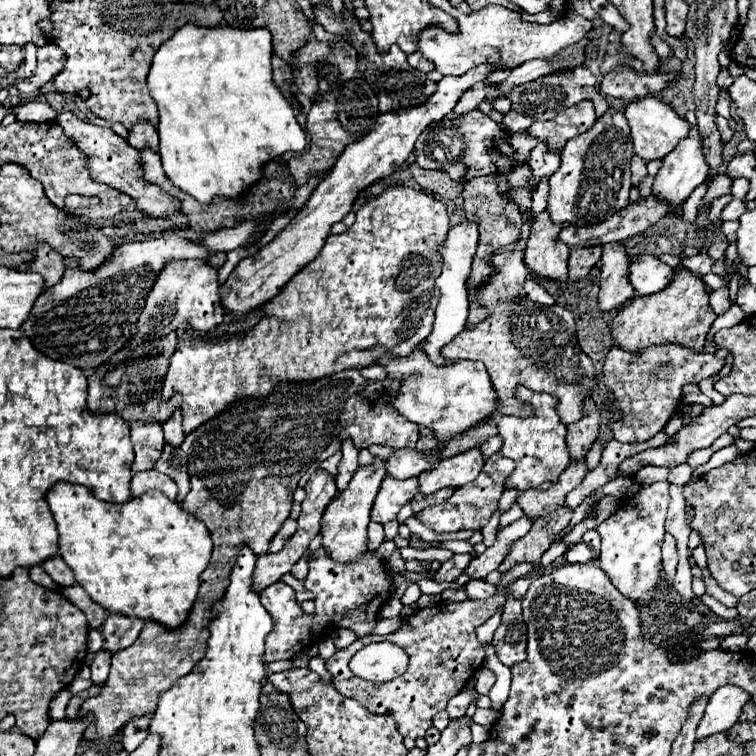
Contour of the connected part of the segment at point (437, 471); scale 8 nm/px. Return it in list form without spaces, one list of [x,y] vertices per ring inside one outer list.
[[[479,448],[467,450],[449,460],[441,460],[441,464],[431,472],[421,472],[419,492],[423,496],[429,496],[441,488],[461,488],[463,484],[469,484],[477,478],[483,464],[485,460]]]

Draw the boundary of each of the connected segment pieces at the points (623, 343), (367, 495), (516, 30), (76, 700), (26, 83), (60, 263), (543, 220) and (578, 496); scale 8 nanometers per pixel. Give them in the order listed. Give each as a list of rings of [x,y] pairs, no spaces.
[[[679,266],[675,270],[675,280],[671,282],[671,288],[667,288],[665,292],[657,292],[655,296],[639,296],[629,300],[611,320],[609,328],[613,344],[619,344],[619,348],[629,350],[631,354],[639,354],[645,348],[659,344],[679,344],[693,352],[703,352],[707,332],[715,318],[717,314],[709,306],[709,294],[703,280]]]
[[[375,460],[371,466],[359,468],[351,478],[349,488],[339,496],[335,496],[333,502],[327,506],[321,518],[321,536],[323,536],[321,546],[325,548],[327,556],[333,558],[335,562],[349,564],[367,550],[367,526],[371,522],[369,514],[383,478],[385,478],[385,462]]]
[[[491,6],[491,8],[483,8],[483,12],[471,12],[471,14],[457,12],[457,22],[459,22],[459,34],[455,36],[441,32],[441,28],[427,28],[427,32],[419,36],[419,52],[425,54],[425,58],[429,58],[431,62],[435,62],[441,74],[461,76],[479,64],[489,64],[495,70],[509,70],[535,58],[551,60],[553,74],[567,72],[573,70],[573,64],[561,68],[555,62],[555,56],[561,50],[579,44],[581,40],[585,40],[585,34],[591,34],[595,30],[595,24],[591,20],[583,16],[575,16],[573,10],[569,10],[567,16],[561,16],[553,24],[529,24],[523,22],[519,14],[509,8]]]
[[[91,686],[89,690],[83,690],[83,692],[75,694],[75,696],[69,700],[69,704],[67,704],[67,720],[75,720],[75,718],[77,718],[77,714],[79,714],[81,704],[83,704],[87,698],[97,696],[99,692],[101,692],[101,686]]]
[[[55,44],[37,48],[37,72],[31,78],[20,79],[17,89],[22,95],[31,95],[43,88],[53,76],[57,76],[65,66],[63,52]]]
[[[39,244],[35,252],[35,260],[31,264],[23,264],[17,270],[21,272],[37,272],[43,278],[43,288],[55,286],[65,270],[65,260],[59,252],[55,252],[49,244]]]
[[[547,210],[535,216],[531,238],[527,240],[525,250],[525,264],[531,280],[567,280],[569,248],[567,244],[555,244],[555,234],[559,232],[561,228],[555,228],[555,224],[549,222]]]
[[[661,430],[661,436],[653,436],[651,440],[643,442],[643,444],[623,444],[623,442],[611,440],[611,442],[605,446],[603,454],[601,454],[599,466],[597,466],[593,472],[589,472],[589,474],[585,476],[585,480],[579,484],[579,488],[575,488],[575,490],[567,496],[565,508],[569,508],[569,510],[573,512],[591,492],[595,492],[597,488],[605,486],[609,480],[613,480],[613,478],[615,478],[615,472],[617,472],[617,468],[619,468],[619,464],[621,464],[625,458],[635,456],[635,454],[639,454],[639,452],[643,452],[643,450],[649,450],[649,448],[659,448],[659,446],[663,446],[665,442],[667,442],[665,430]]]

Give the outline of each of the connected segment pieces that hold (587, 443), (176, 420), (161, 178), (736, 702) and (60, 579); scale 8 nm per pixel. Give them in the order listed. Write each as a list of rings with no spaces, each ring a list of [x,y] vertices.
[[[587,400],[583,420],[567,426],[567,448],[571,452],[571,460],[585,460],[587,450],[593,446],[599,432],[599,410],[593,400]]]
[[[175,410],[175,414],[171,416],[171,420],[167,420],[167,424],[163,424],[163,432],[165,432],[165,442],[171,446],[181,446],[185,440],[185,432],[181,430],[181,412]]]
[[[145,148],[141,150],[141,158],[143,158],[143,172],[145,172],[145,178],[151,182],[151,184],[157,184],[161,186],[165,192],[173,194],[175,198],[181,198],[181,190],[177,190],[173,186],[173,182],[167,178],[167,174],[163,172],[161,168],[161,158],[157,152]]]
[[[723,686],[719,688],[705,708],[703,720],[697,726],[697,742],[713,736],[717,732],[729,730],[741,716],[743,706],[749,702],[747,694],[741,692],[741,688],[735,686]]]
[[[53,556],[51,560],[47,560],[47,564],[43,564],[45,572],[59,584],[59,586],[73,586],[75,578],[71,568],[63,562],[61,556]]]

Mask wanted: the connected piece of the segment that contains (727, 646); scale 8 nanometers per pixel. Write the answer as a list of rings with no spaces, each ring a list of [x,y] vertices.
[[[745,634],[731,635],[722,640],[720,647],[730,652],[743,651],[747,648],[748,639]]]

